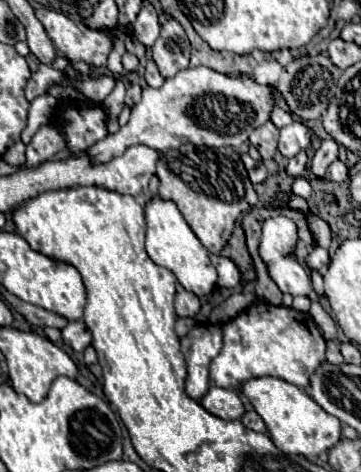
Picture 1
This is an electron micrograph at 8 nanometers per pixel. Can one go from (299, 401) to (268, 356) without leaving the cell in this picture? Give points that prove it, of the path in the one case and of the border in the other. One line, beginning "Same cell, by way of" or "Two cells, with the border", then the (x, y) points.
Two cells, with the border (251, 380), (259, 377), (278, 377), (283, 379), (283, 381), (287, 381), (287, 383), (291, 383), (291, 385), (296, 385), (299, 389), (307, 391)

